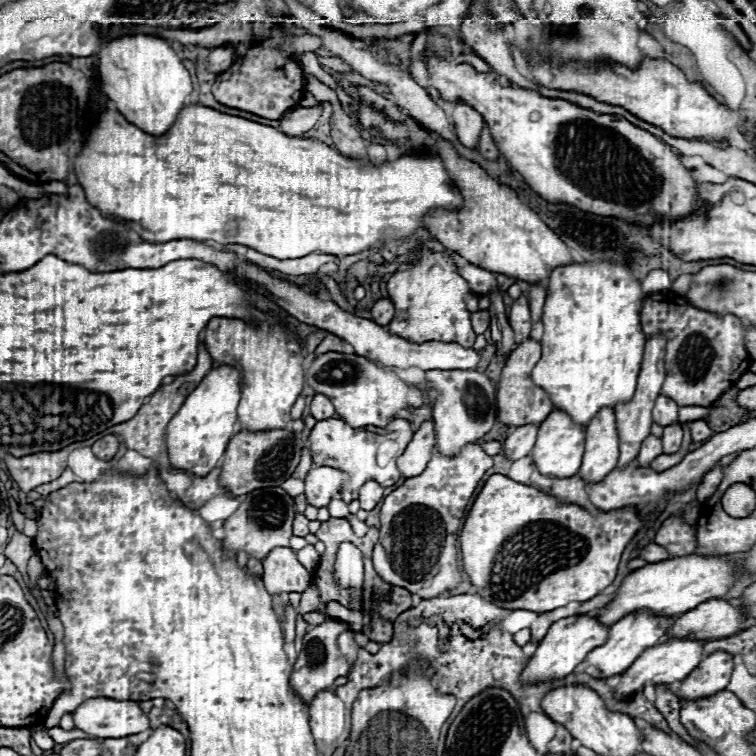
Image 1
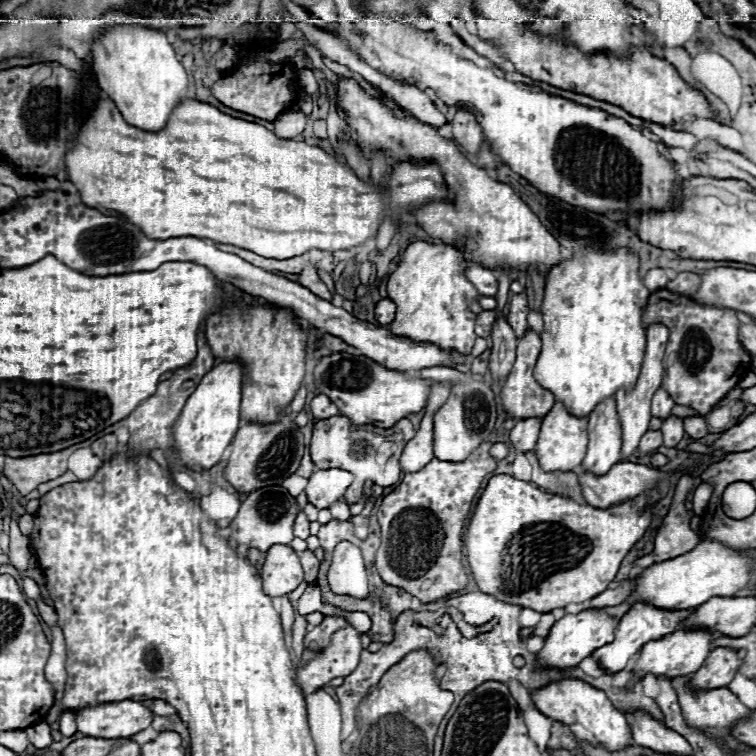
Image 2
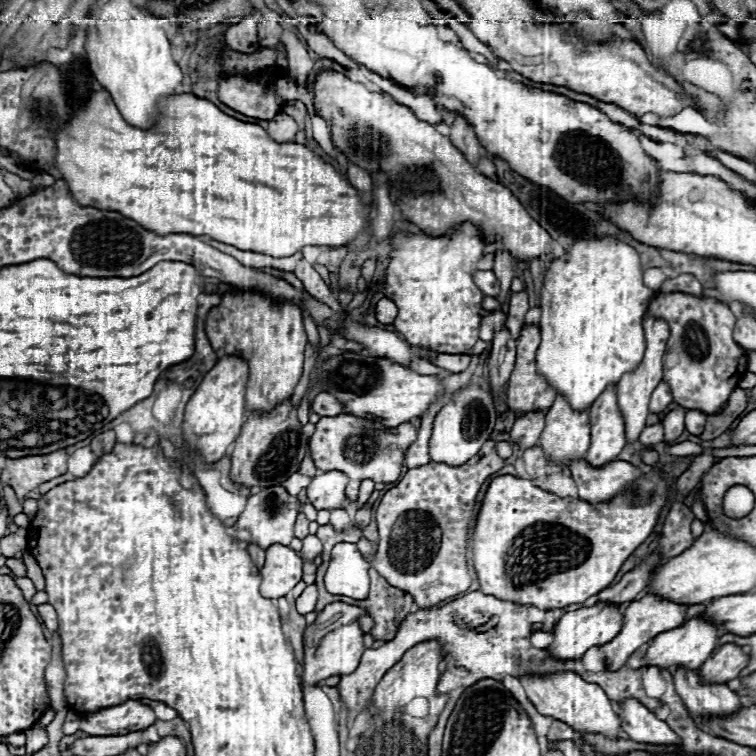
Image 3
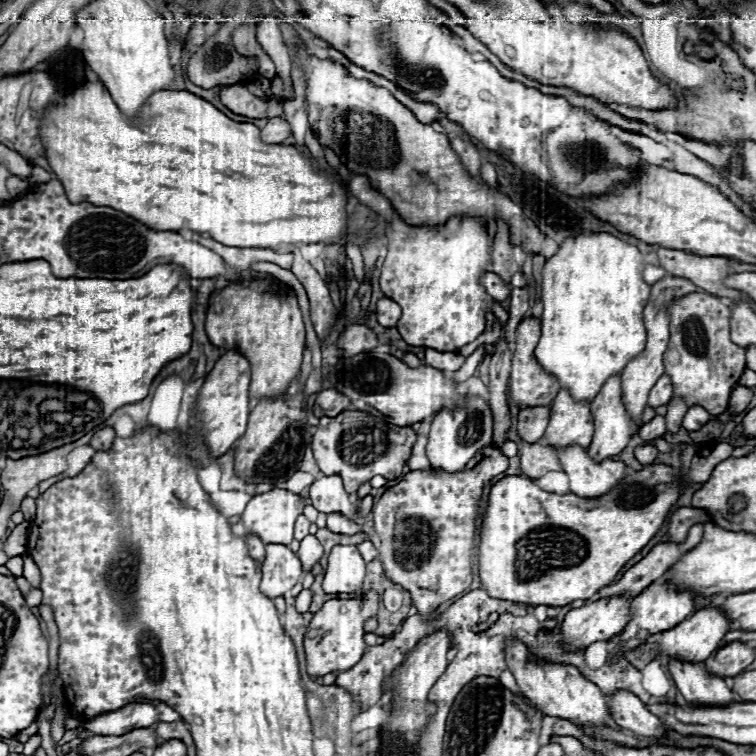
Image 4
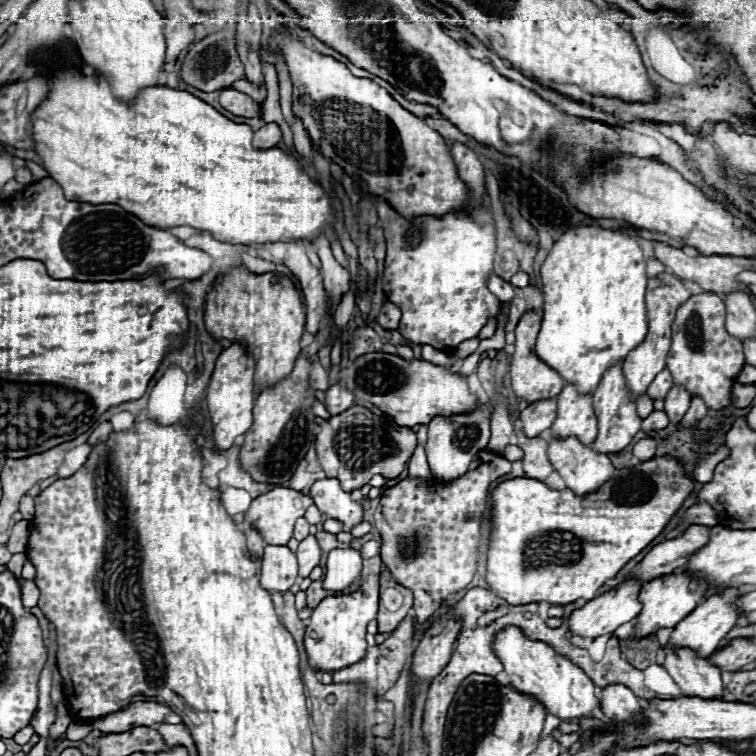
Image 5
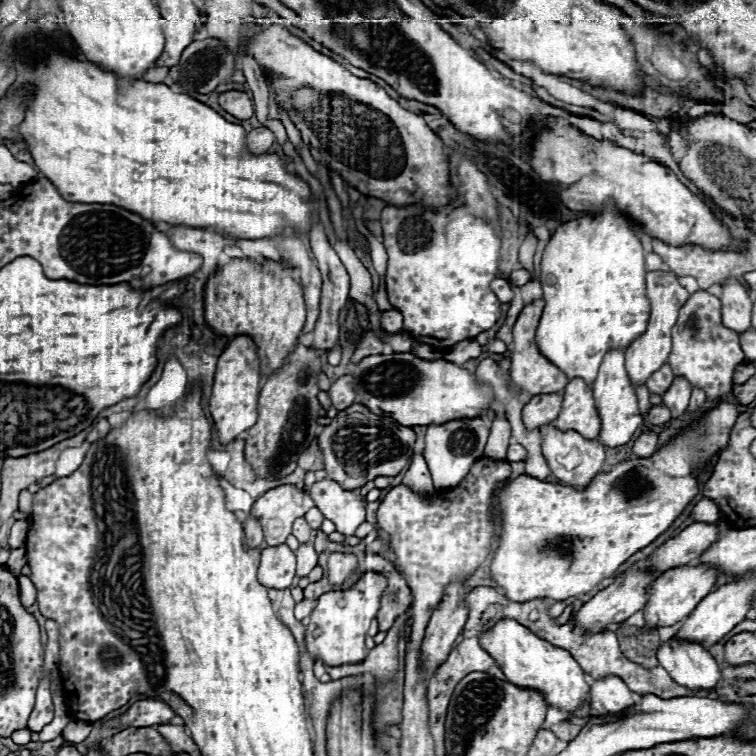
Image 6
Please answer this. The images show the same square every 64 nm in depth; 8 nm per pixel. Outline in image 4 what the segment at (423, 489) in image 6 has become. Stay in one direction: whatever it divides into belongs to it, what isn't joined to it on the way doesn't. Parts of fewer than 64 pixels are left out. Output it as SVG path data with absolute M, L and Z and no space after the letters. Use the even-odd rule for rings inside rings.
M426 434L418 436L418 442L416 442L414 448L412 448L412 456L408 458L410 470L416 470L416 468L428 468L428 466L430 466L428 458L426 458L426 442L428 442L428 436L426 436Z

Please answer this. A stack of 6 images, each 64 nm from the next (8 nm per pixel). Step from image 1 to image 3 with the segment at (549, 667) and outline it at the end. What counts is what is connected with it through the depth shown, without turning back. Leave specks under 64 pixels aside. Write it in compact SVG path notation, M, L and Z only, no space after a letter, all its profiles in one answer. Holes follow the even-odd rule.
M594 604L592 608L580 608L566 612L554 626L554 640L546 648L556 660L580 660L592 646L602 646L610 642L622 628L622 614L616 604Z

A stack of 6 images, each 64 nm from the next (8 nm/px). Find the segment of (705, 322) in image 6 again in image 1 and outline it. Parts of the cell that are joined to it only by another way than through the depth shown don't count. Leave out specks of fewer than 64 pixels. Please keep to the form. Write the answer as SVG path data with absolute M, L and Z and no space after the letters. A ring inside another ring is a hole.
M672 290L650 294L642 304L642 328L646 334L666 336L666 380L662 394L680 406L710 408L742 374L748 372L752 358L744 346L746 328L736 316L712 316L688 306L688 302Z

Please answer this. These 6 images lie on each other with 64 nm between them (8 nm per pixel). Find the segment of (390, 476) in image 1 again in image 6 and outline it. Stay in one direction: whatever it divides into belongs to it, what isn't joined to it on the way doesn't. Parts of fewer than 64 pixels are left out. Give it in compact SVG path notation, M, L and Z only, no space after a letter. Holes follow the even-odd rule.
M352 404L352 408L338 412L318 436L318 446L324 454L328 476L348 490L356 490L376 476L400 474L412 456L414 442L416 434L412 428L400 426L392 418L376 416L362 404Z

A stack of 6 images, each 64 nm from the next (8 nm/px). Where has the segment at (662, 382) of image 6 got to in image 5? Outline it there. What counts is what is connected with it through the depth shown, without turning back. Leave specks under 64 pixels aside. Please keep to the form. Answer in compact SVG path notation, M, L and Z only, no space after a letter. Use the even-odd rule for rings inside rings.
M664 370L664 372L660 372L656 378L654 378L654 382L650 384L650 388L648 388L648 396L650 396L650 400L664 400L666 396L668 396L668 392L670 392L670 388L672 388L674 384L672 384L672 376L670 376L670 372L668 370Z

